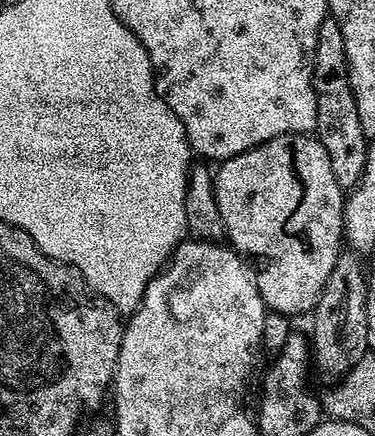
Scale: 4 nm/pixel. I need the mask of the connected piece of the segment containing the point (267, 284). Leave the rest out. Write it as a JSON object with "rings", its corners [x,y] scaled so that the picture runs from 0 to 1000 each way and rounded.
{"rings":[[[781,307],[715,321],[595,369],[573,388],[565,415],[597,511],[597,541],[643,589],[677,608],[683,654],[704,686],[707,709],[771,729],[808,716],[829,718],[912,576],[923,456],[920,433],[901,427],[880,362],[851,319],[832,307]]]}

